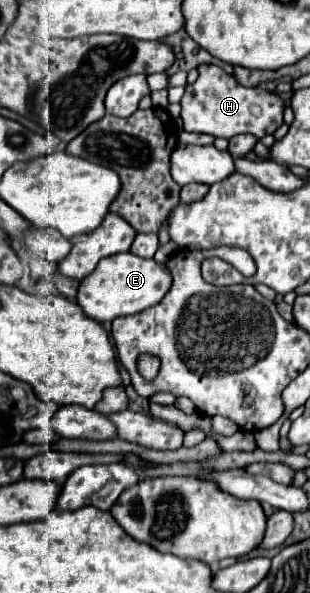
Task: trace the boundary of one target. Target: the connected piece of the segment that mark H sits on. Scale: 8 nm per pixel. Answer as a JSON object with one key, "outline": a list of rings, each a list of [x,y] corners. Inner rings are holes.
{"outline":[[[198,65],[198,79],[194,85],[186,85],[182,95],[182,121],[186,131],[194,133],[208,133],[214,137],[230,139],[240,133],[252,133],[254,137],[262,139],[268,133],[274,133],[282,123],[284,115],[284,99],[278,93],[268,89],[246,89],[236,83],[232,75],[228,75],[218,65]]]}

